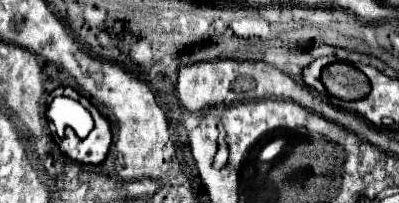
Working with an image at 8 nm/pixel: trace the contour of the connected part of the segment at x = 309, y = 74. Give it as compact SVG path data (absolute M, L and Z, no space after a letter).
M326 56L326 58L318 58L318 60L314 60L306 70L304 70L304 84L306 86L310 86L312 90L316 90L318 94L322 94L322 96L328 96L328 92L326 92L326 88L324 88L324 84L320 82L320 72L322 72L322 68L326 66L326 64L330 64L330 62L336 62L336 56Z

